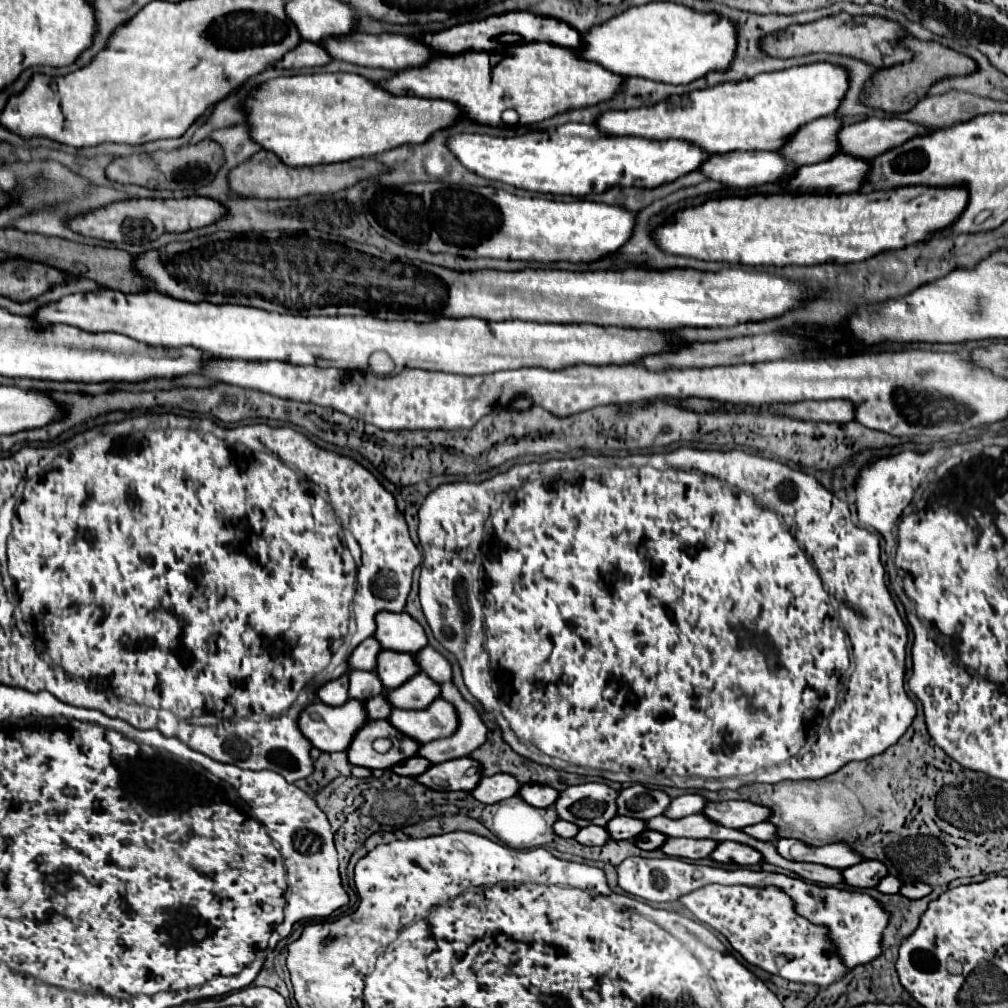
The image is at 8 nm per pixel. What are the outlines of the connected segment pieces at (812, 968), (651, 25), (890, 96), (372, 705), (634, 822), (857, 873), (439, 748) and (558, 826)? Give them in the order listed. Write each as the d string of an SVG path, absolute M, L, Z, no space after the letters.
M711 884L683 894L679 902L703 924L725 934L729 944L753 966L799 984L827 988L845 978L849 968L839 958L827 926L813 924L795 910L795 902L777 886Z
M671 2L627 8L583 34L577 58L595 62L623 78L645 78L665 84L689 84L711 70L725 70L735 56L735 26L717 14L699 14Z
M905 38L901 42L905 44L907 50L913 52L913 58L909 62L895 64L887 70L877 70L871 76L871 84L865 86L865 94L861 98L861 102L865 106L883 110L887 114L901 114L901 112L911 110L919 100L923 100L933 82L937 82L941 78L947 78L947 76L971 74L975 70L975 62L971 58L967 58L963 54L957 54L951 48L945 48L939 42L921 42L921 40L915 40L915 38Z
M381 692L379 696L373 696L369 700L365 700L365 708L371 720L379 720L379 718L389 718L391 716L391 702L387 700L387 692Z
M615 816L611 824L607 824L607 830L611 832L611 838L615 840L631 840L637 834L645 830L645 822L639 818L627 818L627 816Z
M861 860L859 864L843 870L845 882L855 888L877 886L879 880L885 876L887 876L887 866L879 860Z
M453 682L441 684L441 696L455 704L459 712L459 728L455 734L427 742L423 744L423 748L419 748L417 754L431 760L431 764L469 756L475 748L479 748L487 740L487 726L483 724L479 712L469 702L463 700Z
M557 820L555 824L553 824L553 828L555 828L555 832L559 834L559 836L563 836L563 838L573 838L577 832L579 832L579 828L575 828L577 824L571 824L571 822L567 822L567 820Z

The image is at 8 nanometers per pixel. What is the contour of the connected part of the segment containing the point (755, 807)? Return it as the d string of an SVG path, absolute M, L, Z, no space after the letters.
M729 800L729 802L707 802L703 814L707 814L711 820L727 828L745 828L751 824L765 822L771 816L771 808L747 800Z

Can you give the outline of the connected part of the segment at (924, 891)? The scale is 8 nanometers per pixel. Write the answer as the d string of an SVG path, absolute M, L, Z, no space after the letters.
M915 882L915 884L903 884L901 886L901 894L907 896L907 898L923 898L931 892L931 886L929 884L923 884L923 882Z

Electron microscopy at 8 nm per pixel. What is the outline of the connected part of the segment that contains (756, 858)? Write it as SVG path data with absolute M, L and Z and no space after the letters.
M727 840L727 842L721 842L713 854L711 854L713 860L717 862L737 862L741 866L751 866L751 864L757 864L763 860L763 854L747 844L741 844L741 842L733 842L733 840Z

